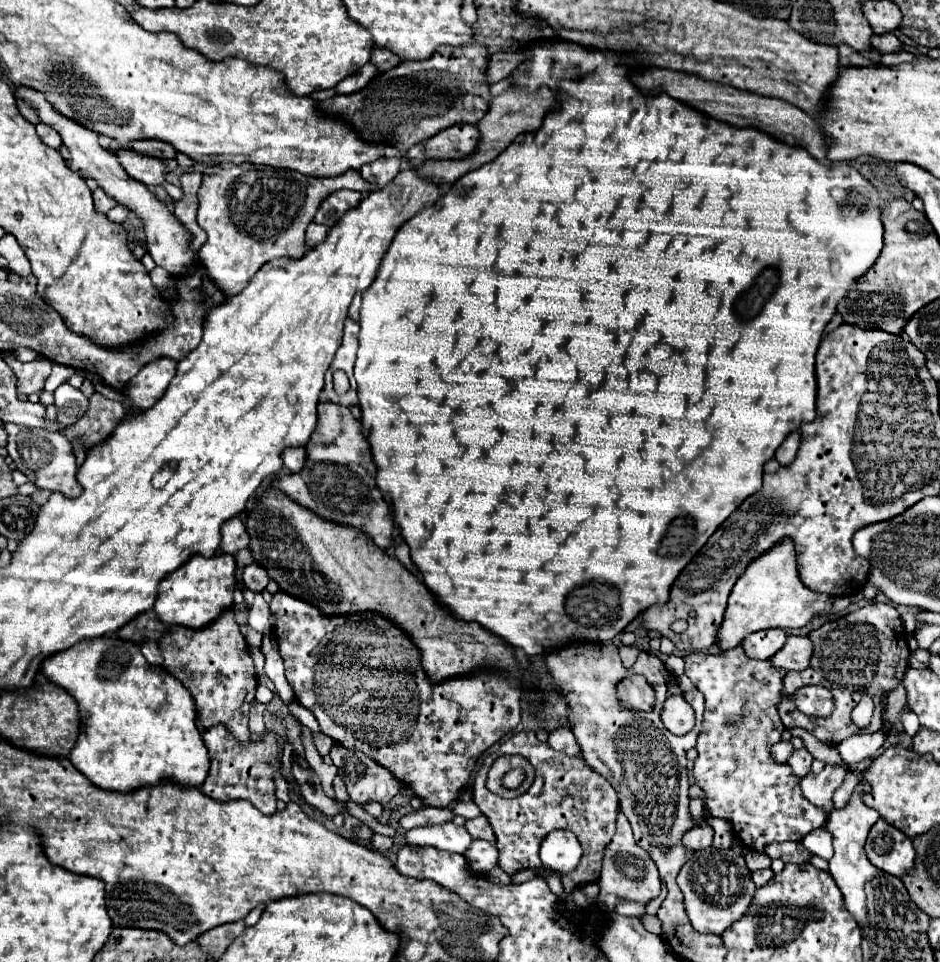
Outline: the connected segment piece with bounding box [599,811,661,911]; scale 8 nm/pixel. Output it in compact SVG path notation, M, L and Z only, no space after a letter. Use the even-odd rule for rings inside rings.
M619 811L619 819L617 819L617 831L615 831L611 843L603 851L603 871L599 877L599 887L601 887L599 903L605 911L613 911L619 897L647 903L649 899L657 897L661 891L661 879L659 879L657 867L651 861L651 857L635 843L631 825L621 811Z

